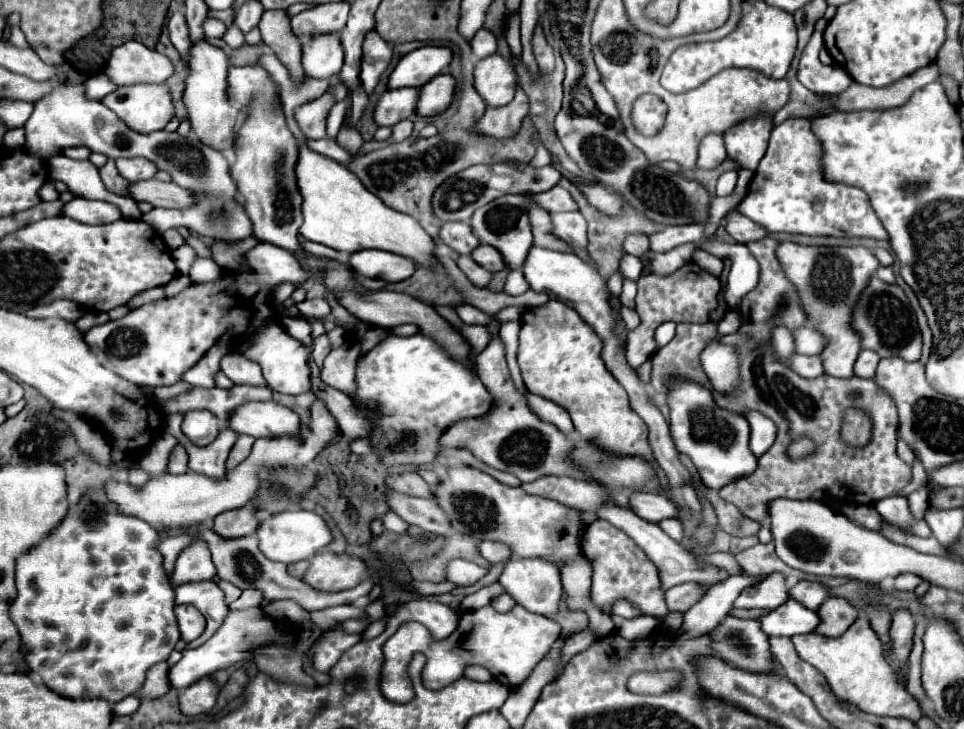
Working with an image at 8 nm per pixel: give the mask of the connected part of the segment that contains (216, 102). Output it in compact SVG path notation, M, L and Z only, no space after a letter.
M205 39L195 41L189 49L189 75L185 79L183 103L189 113L191 131L199 137L203 145L209 145L217 151L229 151L235 143L235 125L239 117L239 109L233 107L226 96L228 87L228 61L225 52L207 43Z

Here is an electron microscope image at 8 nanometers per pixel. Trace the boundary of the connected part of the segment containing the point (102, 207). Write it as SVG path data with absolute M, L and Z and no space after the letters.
M75 197L71 203L65 205L63 215L77 219L81 223L113 223L123 219L121 209L117 205L109 205L107 201L89 201L89 199L79 199Z

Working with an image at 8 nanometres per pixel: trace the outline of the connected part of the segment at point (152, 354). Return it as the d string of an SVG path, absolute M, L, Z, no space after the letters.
M257 243L249 253L245 253L245 269L243 271L229 271L219 279L207 281L207 283L191 283L175 297L165 297L161 301L151 301L149 305L141 305L139 309L129 311L125 317L119 317L115 321L107 321L103 325L97 325L85 333L85 341L91 347L91 351L99 357L99 361L105 367L115 369L121 377L141 385L141 387L165 387L175 385L181 381L183 373L189 371L197 361L227 333L231 333L235 339L243 339L249 343L249 347L243 353L249 361L255 361L263 369L263 377L267 379L269 387L273 391L285 393L285 395L301 395L311 389L309 385L309 365L307 357L309 351L299 341L295 341L283 325L277 321L271 295L273 291L283 285L291 283L295 287L301 287L311 273L285 249L277 245Z

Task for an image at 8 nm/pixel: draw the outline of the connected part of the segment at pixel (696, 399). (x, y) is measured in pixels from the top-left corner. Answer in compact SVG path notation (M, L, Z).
M677 381L667 397L669 429L677 451L691 457L703 483L719 491L735 479L747 477L757 469L757 457L749 449L749 423L743 415L723 409L715 403L713 391L695 381Z

